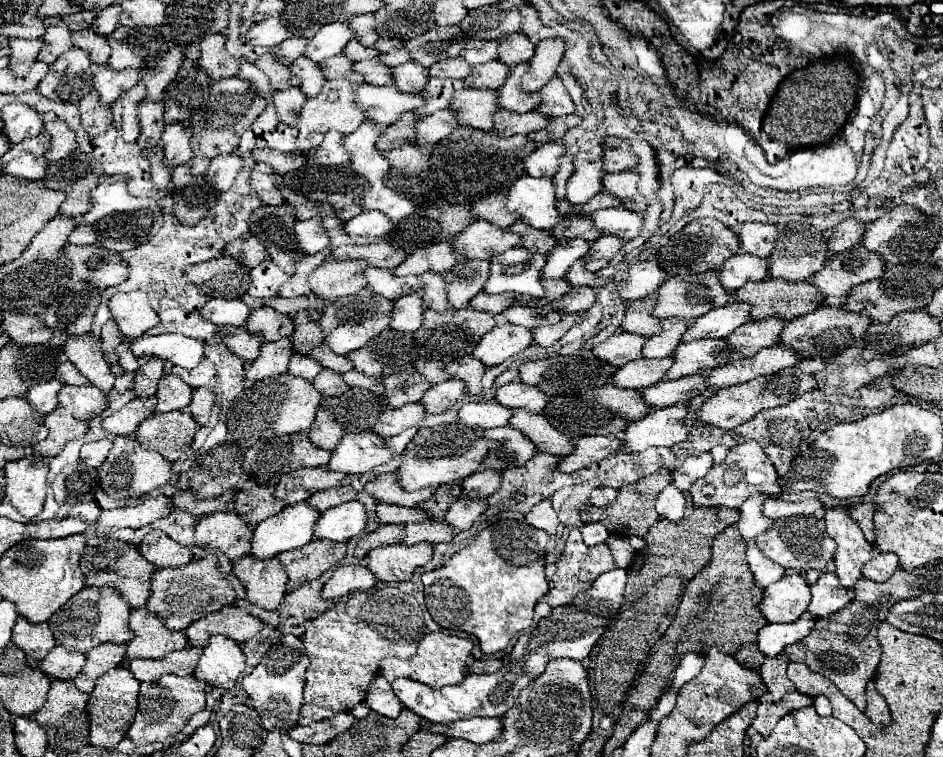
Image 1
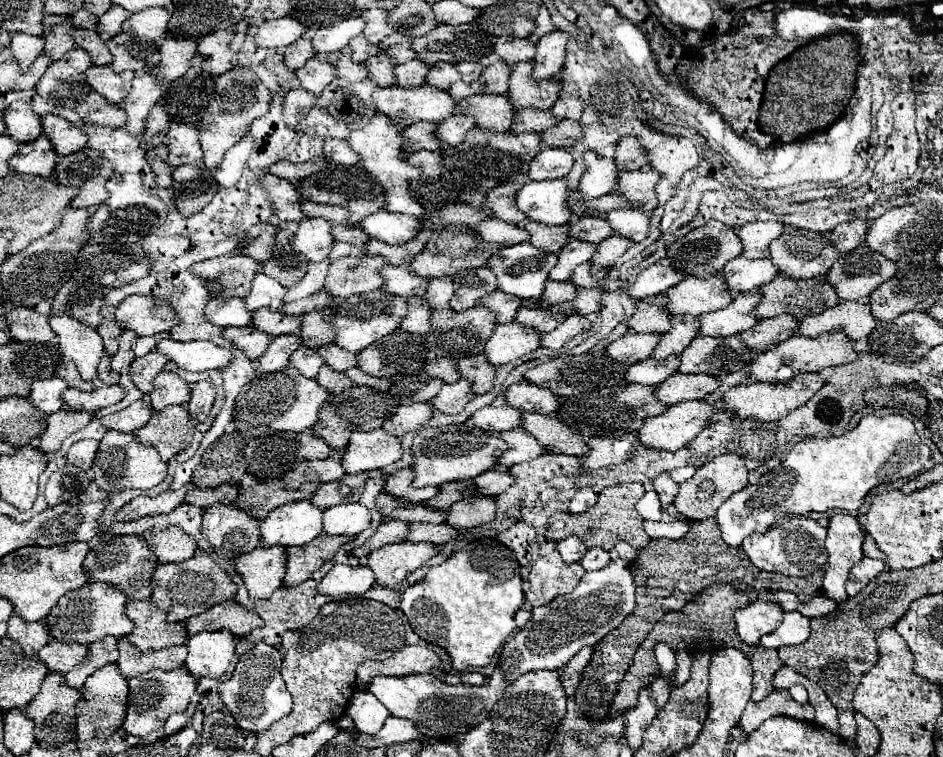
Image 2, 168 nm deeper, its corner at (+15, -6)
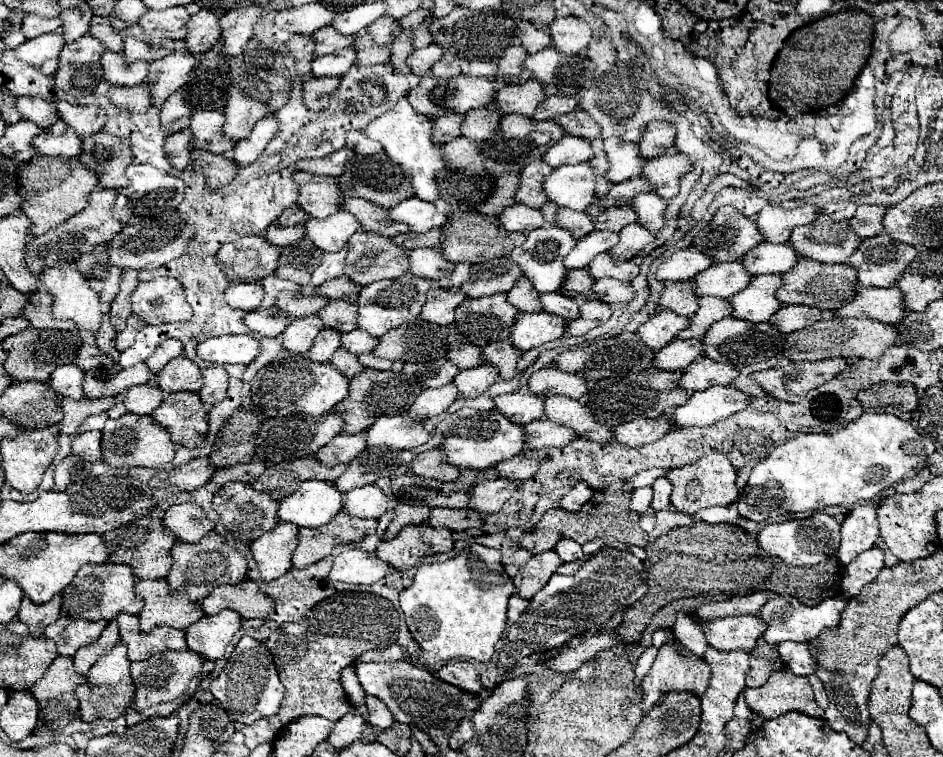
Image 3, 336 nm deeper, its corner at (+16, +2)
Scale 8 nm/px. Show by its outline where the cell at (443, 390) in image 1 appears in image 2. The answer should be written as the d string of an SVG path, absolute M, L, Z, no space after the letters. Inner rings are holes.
M463 378L457 380L455 384L443 384L439 394L431 400L433 408L443 414L459 414L465 408L465 404L471 400L469 386L471 382Z

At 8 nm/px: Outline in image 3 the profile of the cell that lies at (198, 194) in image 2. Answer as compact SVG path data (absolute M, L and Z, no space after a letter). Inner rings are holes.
M194 150L190 158L192 158L192 168L196 172L206 174L206 182L210 188L220 188L224 184L230 184L240 172L240 168L236 168L236 164L232 164L232 160L226 158L224 154Z

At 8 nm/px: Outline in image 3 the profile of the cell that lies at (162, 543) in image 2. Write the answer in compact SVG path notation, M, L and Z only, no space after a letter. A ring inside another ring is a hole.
M186 502L170 506L164 514L164 524L172 530L180 542L200 542L210 530L214 530L214 522L206 518L204 510L198 504Z

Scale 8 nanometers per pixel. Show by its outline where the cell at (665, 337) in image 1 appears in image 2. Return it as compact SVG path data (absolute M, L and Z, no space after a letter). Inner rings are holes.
M673 316L671 330L661 336L651 358L661 360L671 354L681 354L683 348L697 336L697 326L699 326L699 318L695 316Z

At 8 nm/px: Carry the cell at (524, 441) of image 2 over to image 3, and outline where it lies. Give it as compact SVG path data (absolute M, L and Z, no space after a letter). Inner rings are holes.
M548 418L534 420L524 426L526 432L526 442L530 448L546 448L546 446L556 446L562 448L576 440L576 432L564 424L556 424Z

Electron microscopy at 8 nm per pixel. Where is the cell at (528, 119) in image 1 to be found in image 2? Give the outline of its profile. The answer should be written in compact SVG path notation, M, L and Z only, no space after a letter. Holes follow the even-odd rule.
M517 110L511 124L511 134L523 134L523 132L543 132L549 126L555 126L557 120L549 112L541 110Z

